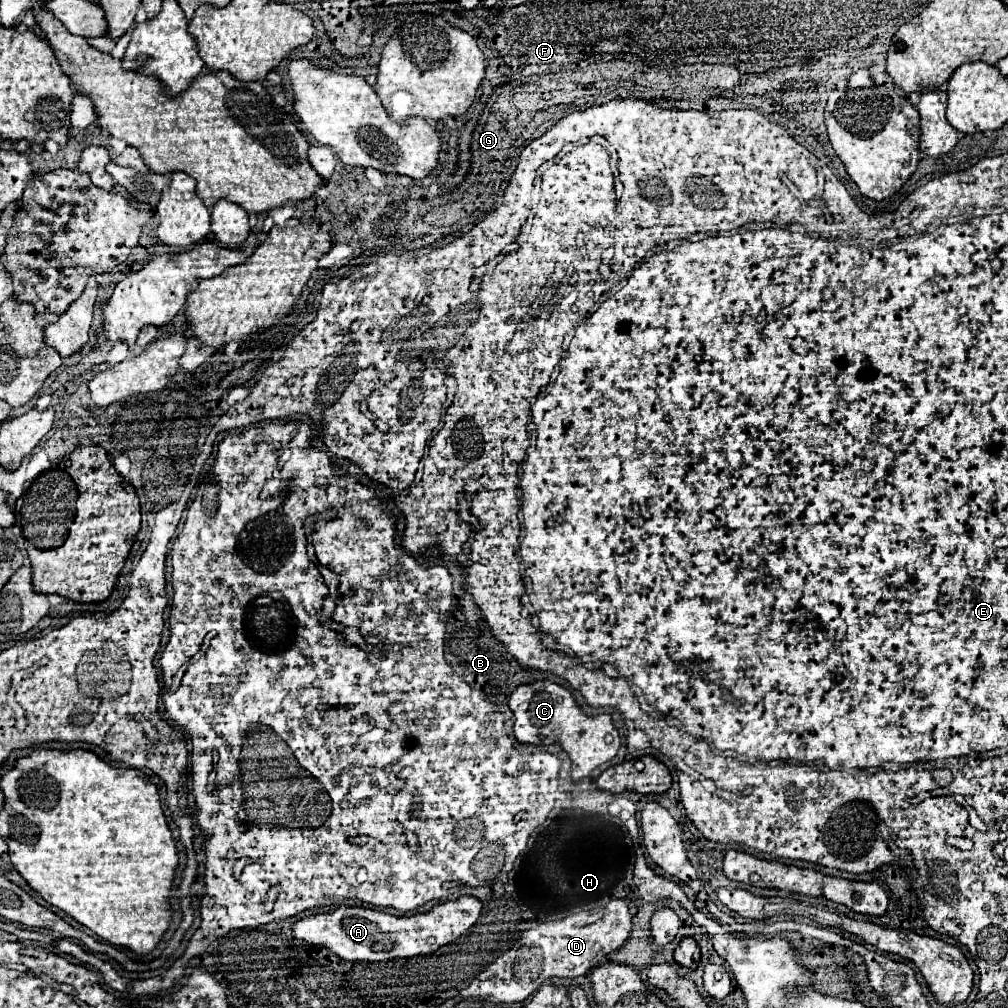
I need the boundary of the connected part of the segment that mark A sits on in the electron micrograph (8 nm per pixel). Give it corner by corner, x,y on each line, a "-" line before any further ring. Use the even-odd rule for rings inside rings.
460,897
458,901
448,901
436,905
428,913
418,913
410,917
396,917
378,909
366,907
338,907
332,913
310,915
294,923
294,937
310,943
322,945
332,953
348,961
388,961
388,959
410,959
418,955
432,955
440,947
454,943
472,925
476,925
482,911
482,903
476,897

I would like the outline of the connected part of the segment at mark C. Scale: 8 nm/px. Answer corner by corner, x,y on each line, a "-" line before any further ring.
534,681
530,685
520,685
510,697
510,709
516,717
514,737
522,745
550,745
558,743
572,761
572,781
584,781
602,763
616,757
620,747
618,729
614,727
610,715
588,717
576,705
572,693
552,681

